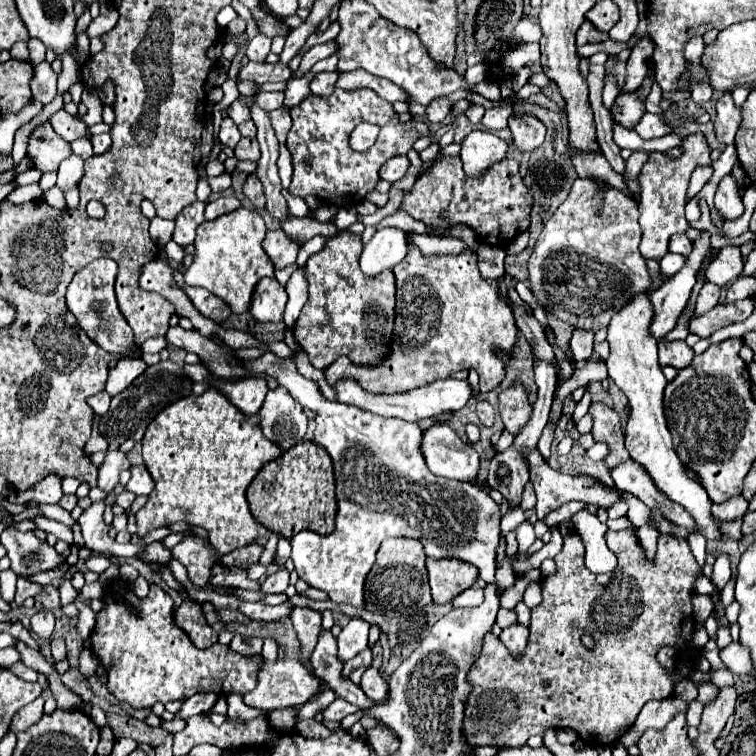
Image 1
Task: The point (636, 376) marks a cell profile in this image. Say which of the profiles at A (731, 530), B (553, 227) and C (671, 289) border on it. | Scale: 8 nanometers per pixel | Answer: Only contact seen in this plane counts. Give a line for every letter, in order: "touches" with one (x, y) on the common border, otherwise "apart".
A: touches (716, 525)
B: touches (625, 305)
C: touches (651, 318)

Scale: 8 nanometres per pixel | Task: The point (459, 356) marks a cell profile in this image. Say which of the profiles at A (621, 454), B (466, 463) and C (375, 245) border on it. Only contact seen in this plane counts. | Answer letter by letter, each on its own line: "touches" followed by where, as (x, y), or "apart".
A: apart
B: apart
C: touches (405, 253)

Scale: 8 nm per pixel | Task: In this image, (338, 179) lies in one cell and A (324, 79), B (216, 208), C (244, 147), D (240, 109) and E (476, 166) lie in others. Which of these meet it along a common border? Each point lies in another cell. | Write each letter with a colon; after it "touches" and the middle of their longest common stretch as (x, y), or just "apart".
A: touches (324, 96)
B: apart
C: apart
D: apart
E: apart

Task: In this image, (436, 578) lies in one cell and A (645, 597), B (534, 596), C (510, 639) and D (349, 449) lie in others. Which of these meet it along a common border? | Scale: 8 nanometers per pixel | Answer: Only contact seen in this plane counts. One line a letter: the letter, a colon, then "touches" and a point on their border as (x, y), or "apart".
A: apart
B: apart
C: apart
D: touches (459, 560)

